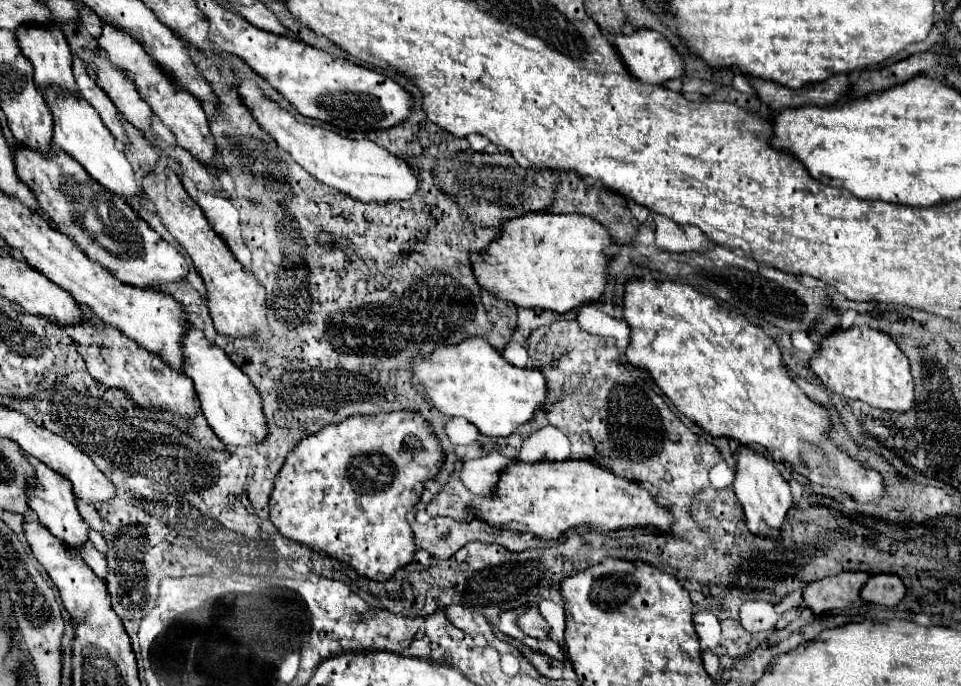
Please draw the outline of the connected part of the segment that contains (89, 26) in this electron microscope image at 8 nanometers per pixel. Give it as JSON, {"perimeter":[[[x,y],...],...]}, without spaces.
{"perimeter":[[[84,7],[84,13],[80,13],[80,21],[82,21],[82,25],[86,27],[86,31],[92,35],[92,37],[96,37],[96,35],[100,35],[100,17],[92,11],[92,9],[88,9],[88,7]]]}

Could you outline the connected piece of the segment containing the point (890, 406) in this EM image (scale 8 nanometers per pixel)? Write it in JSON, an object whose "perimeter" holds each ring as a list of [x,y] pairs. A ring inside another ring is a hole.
{"perimeter":[[[852,325],[848,329],[838,327],[822,339],[818,353],[810,359],[810,367],[832,393],[844,395],[848,399],[860,399],[872,407],[898,413],[904,413],[912,407],[914,383],[908,357],[884,331],[862,325]]]}

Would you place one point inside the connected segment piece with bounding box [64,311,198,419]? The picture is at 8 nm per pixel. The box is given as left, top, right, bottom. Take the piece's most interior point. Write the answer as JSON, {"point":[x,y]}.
{"point":[112,358]}

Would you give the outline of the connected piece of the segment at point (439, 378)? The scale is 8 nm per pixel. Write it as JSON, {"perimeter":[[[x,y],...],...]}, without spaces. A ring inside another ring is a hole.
{"perimeter":[[[468,337],[464,343],[438,347],[412,367],[412,385],[422,387],[426,401],[434,409],[450,417],[464,417],[488,437],[514,433],[518,425],[532,419],[546,397],[546,379],[538,369],[520,369],[506,363],[482,337]]]}

